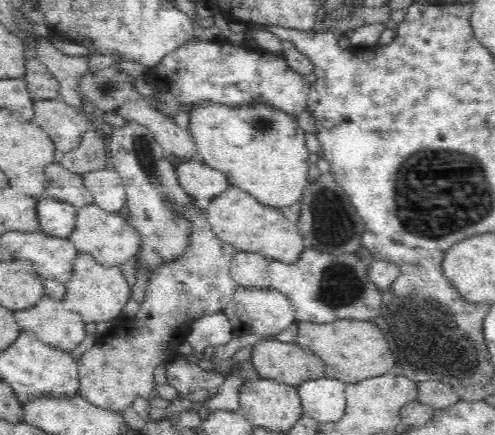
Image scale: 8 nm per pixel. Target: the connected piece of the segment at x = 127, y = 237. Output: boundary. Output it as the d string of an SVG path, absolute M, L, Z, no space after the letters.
M94 203L77 209L75 227L67 240L76 245L79 253L90 254L96 262L108 266L117 266L133 258L142 243L140 233L132 228L127 218L116 212L106 212Z

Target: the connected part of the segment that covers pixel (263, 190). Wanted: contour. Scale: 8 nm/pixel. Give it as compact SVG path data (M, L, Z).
M204 102L189 112L187 130L196 143L197 154L202 156L201 162L223 172L231 186L245 190L262 204L279 209L300 202L303 198L304 190L309 184L306 178L310 152L305 143L305 132L294 115L264 103L229 107Z

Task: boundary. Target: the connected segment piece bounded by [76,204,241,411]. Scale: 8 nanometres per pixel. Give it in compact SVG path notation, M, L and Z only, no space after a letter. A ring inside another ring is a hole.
M195 204L186 208L184 217L192 221L188 250L178 260L172 260L170 264L160 264L149 272L145 299L134 320L130 320L130 324L126 326L120 326L118 334L106 337L102 344L96 344L85 351L77 361L79 387L76 394L100 408L122 411L134 404L136 398L150 398L154 395L157 386L153 379L154 369L175 355L174 348L182 343L188 328L199 316L222 311L241 287L231 275L231 262L238 251L237 248L216 237L207 214Z

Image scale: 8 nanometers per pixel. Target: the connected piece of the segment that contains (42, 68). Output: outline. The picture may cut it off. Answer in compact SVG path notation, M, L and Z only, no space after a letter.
M34 60L25 74L22 79L27 84L26 89L33 102L56 100L60 94L61 84L45 64Z

